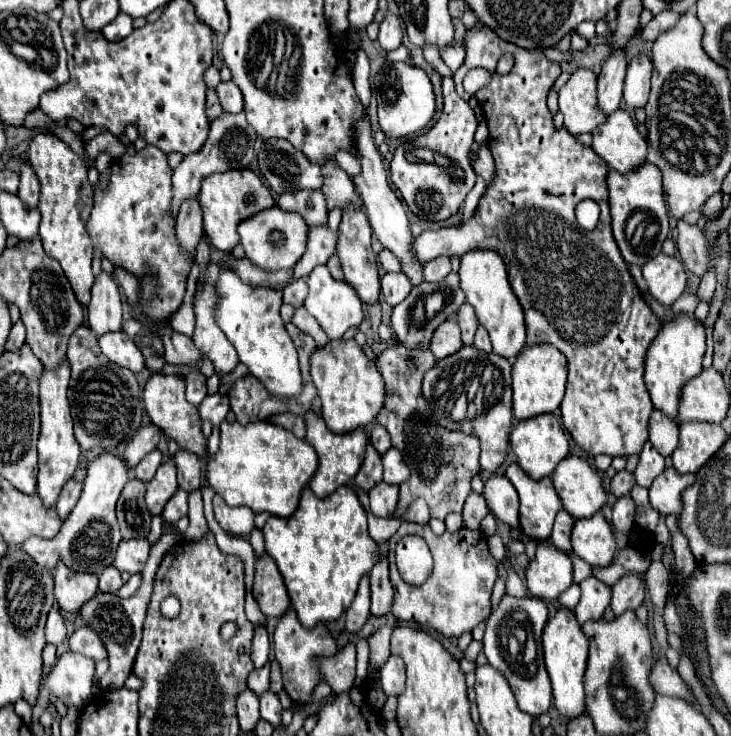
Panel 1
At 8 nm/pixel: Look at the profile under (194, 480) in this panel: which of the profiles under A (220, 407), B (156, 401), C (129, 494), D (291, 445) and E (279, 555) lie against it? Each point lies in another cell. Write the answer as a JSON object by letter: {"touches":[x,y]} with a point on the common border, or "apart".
{"A":"apart","B":{"touches":[192,452]},"C":"apart","D":{"touches":[203,469]},"E":"apart"}

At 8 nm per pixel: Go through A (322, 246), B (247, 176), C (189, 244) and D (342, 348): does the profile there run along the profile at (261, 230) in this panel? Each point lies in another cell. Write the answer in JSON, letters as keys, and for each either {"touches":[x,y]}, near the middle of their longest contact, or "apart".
{"A":{"touches":[305,249]},"B":{"touches":[248,218]},"C":"apart","D":"apart"}

